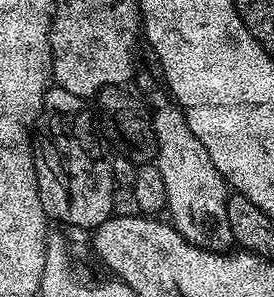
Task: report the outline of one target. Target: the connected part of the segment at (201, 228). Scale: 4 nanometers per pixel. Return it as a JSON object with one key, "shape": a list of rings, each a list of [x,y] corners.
{"shape":[[[165,92],[162,93],[155,95],[154,105],[152,101],[150,118],[156,131],[156,164],[164,179],[165,212],[170,213],[169,224],[173,225],[174,230],[185,241],[196,247],[209,249],[212,253],[227,252],[234,245],[234,236],[228,227],[226,180],[220,175],[220,171],[216,171],[216,163],[208,159],[204,143],[200,143],[200,139],[192,135],[192,127],[188,127],[182,110]]]}

